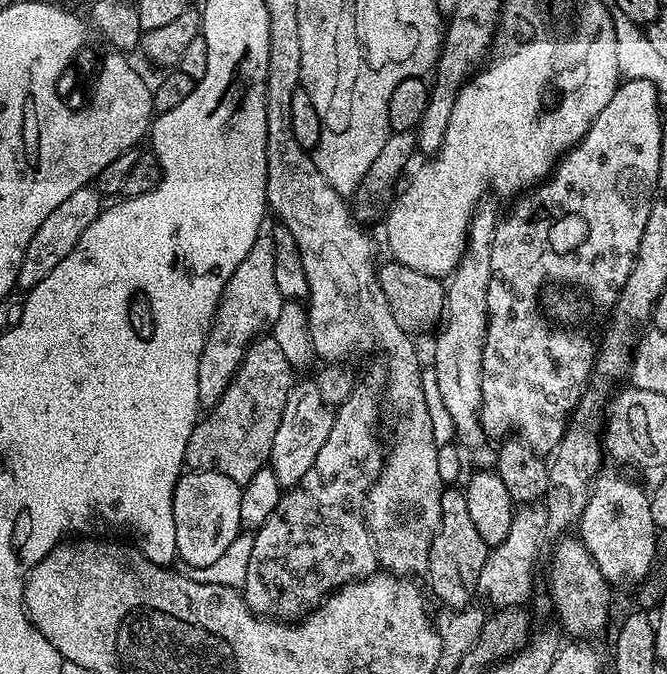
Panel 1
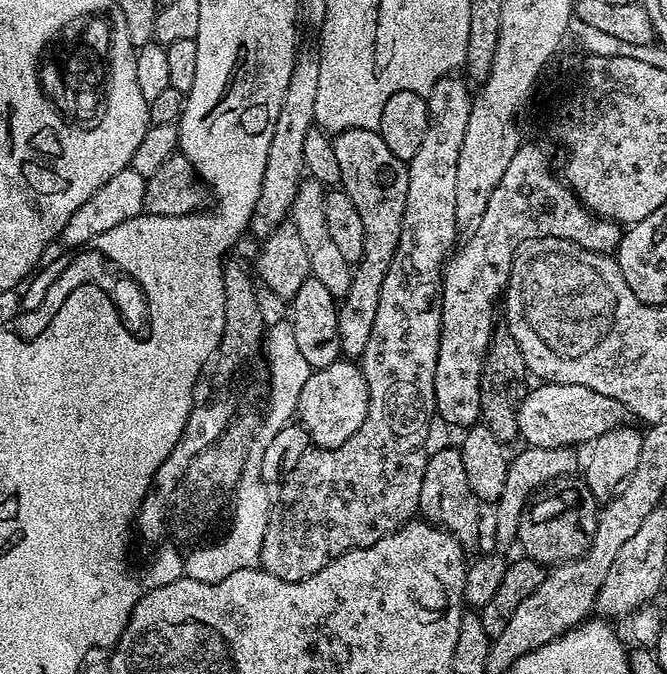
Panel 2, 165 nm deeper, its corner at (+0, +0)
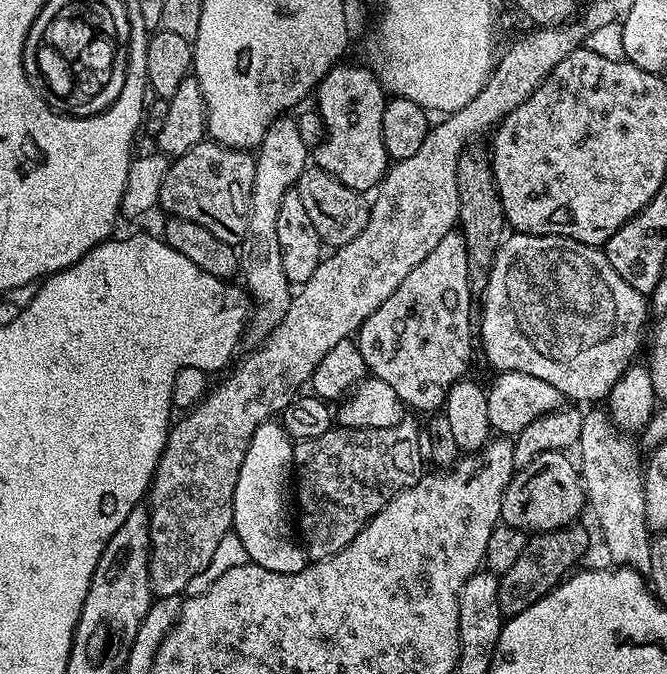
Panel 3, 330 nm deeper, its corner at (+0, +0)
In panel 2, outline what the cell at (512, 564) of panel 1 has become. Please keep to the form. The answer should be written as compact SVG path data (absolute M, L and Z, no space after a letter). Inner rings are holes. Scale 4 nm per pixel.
M524 446L521 449L517 456L511 457L506 470L506 483L499 500L494 504L494 508L496 508L496 540L500 544L508 544L511 540L513 543L519 537L522 514L541 489L559 481L556 480L559 476L564 476L567 472L579 473L582 468L582 456L581 453L580 456L576 453L579 451L575 447L534 448Z

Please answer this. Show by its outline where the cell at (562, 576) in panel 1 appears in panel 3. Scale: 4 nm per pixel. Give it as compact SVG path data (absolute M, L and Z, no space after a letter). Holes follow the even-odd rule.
M543 452L538 454L538 458L534 458L534 462L530 462L526 467L519 469L512 475L502 494L500 518L503 523L512 528L523 528L529 534L535 534L566 528L581 519L579 517L580 511L585 511L586 508L584 486L577 465L573 461L571 464L566 457L564 452Z

